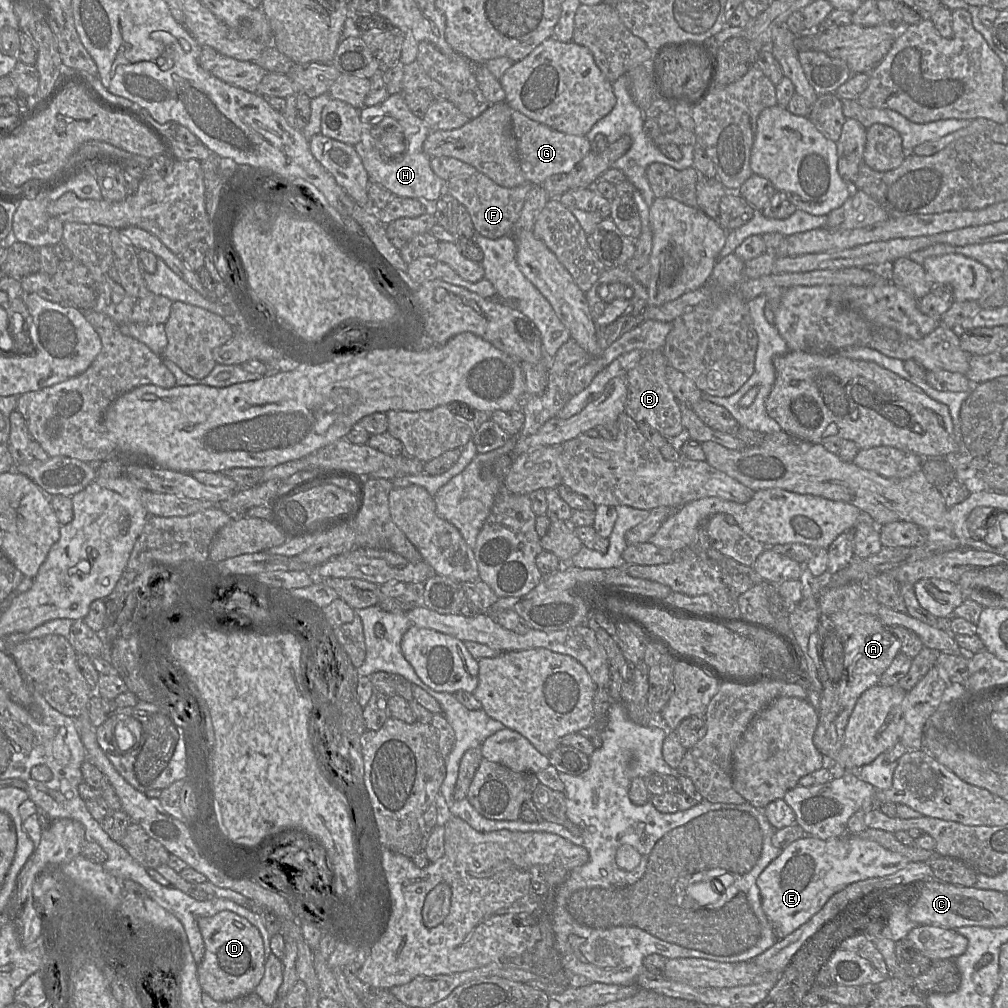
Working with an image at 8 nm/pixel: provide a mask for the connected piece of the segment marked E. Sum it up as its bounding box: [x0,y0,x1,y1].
[758,833,909,940]

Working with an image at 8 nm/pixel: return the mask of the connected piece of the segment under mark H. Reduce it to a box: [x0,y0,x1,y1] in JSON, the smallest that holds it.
[354,93,446,206]

